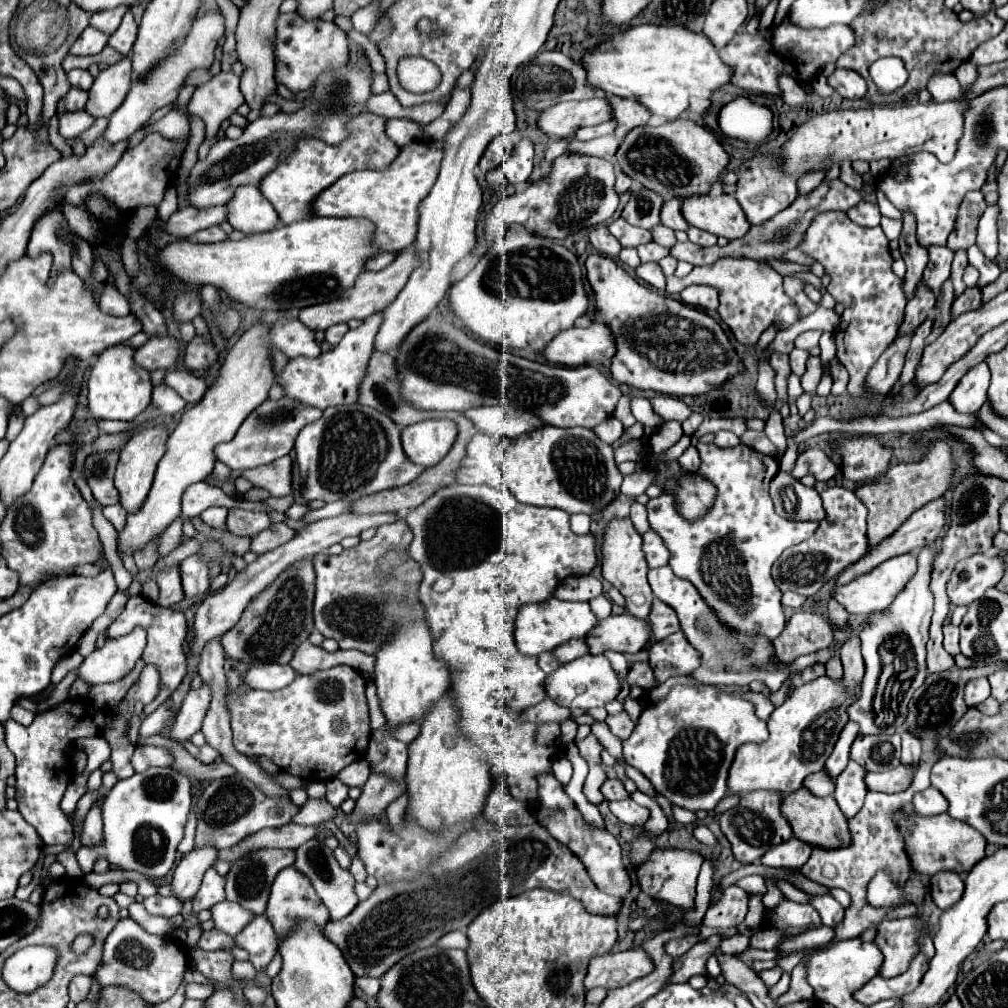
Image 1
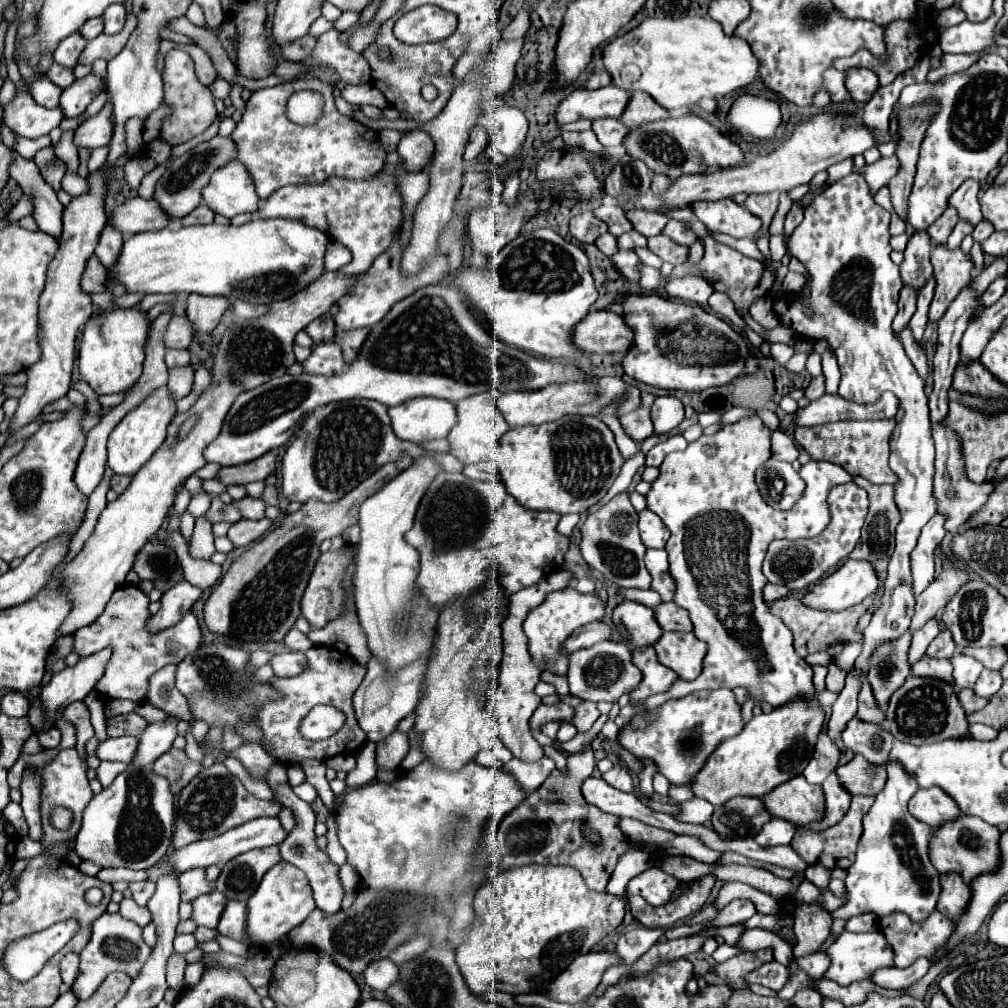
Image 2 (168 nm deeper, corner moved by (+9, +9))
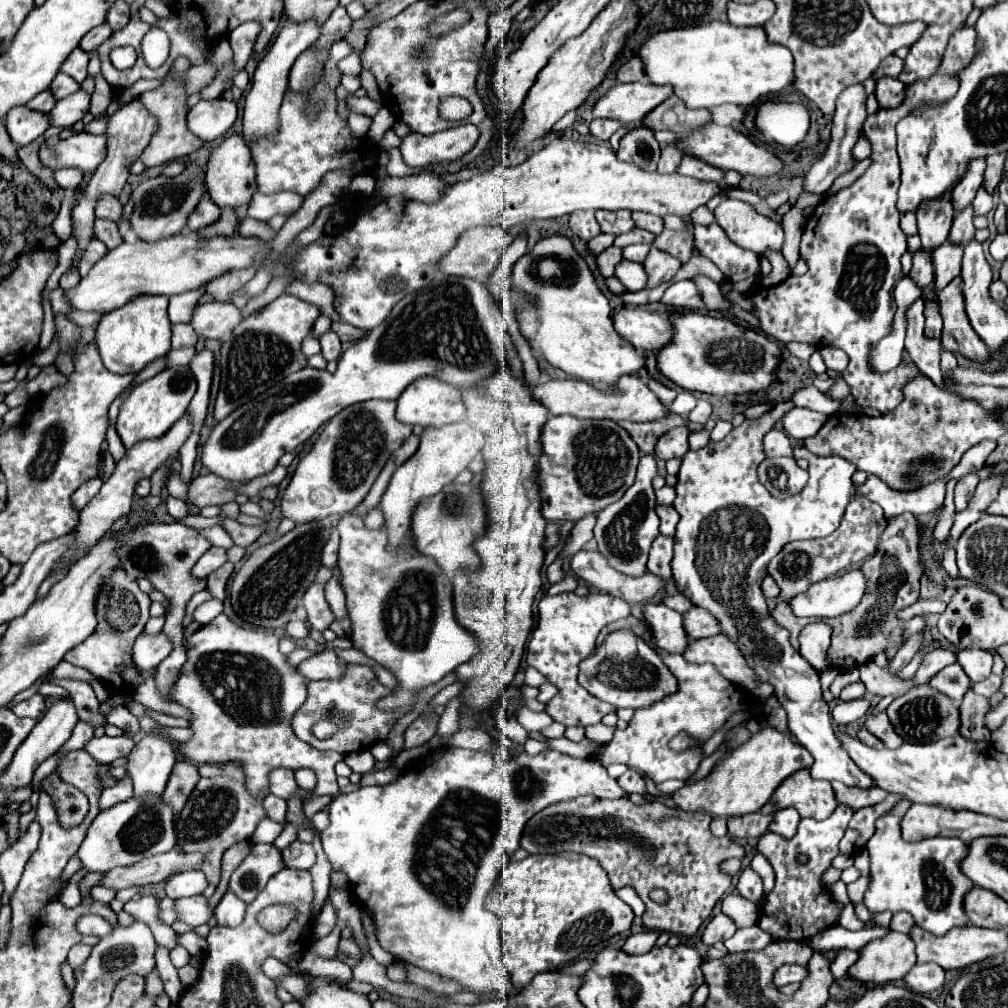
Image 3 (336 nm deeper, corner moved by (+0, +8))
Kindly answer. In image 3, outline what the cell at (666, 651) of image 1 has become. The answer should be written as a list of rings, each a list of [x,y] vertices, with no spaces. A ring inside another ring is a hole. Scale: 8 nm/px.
[[[725,634],[693,640],[689,644],[689,652],[685,652],[683,656],[685,660],[695,664],[715,664],[727,680],[741,684],[747,690],[755,690],[761,684],[755,670],[747,664],[741,648],[735,642],[731,642]]]

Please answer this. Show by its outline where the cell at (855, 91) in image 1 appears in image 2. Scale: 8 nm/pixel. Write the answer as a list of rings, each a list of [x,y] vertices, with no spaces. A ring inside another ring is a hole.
[[[856,67],[854,69],[848,69],[844,83],[846,83],[848,95],[856,103],[870,101],[870,97],[878,89],[878,77],[870,69],[856,69]]]

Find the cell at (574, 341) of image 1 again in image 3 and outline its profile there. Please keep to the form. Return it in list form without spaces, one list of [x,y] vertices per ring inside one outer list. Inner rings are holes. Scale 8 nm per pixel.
[[[627,310],[613,314],[615,328],[637,350],[661,350],[673,338],[673,324],[665,314],[653,314],[647,310]]]

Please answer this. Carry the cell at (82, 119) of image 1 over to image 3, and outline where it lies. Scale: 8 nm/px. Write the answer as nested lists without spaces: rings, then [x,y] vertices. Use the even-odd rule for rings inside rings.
[[[25,106],[13,108],[9,112],[9,138],[17,146],[31,144],[35,138],[39,138],[49,128],[49,116],[43,112],[33,112]]]

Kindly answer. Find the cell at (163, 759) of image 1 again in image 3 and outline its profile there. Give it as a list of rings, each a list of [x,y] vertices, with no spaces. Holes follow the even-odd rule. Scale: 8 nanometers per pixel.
[[[93,736],[83,746],[83,750],[93,760],[97,760],[99,764],[111,764],[113,760],[117,760],[121,756],[127,756],[129,748],[133,748],[133,740],[127,738],[127,736],[117,736],[117,738],[111,738],[111,736],[97,738],[97,736]]]

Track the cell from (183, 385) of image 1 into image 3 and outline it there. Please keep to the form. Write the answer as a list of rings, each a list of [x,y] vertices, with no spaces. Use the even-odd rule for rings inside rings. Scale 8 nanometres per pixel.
[[[173,324],[171,326],[171,332],[173,332],[173,348],[183,348],[183,346],[191,346],[197,342],[197,334],[195,330],[191,328],[191,324]]]

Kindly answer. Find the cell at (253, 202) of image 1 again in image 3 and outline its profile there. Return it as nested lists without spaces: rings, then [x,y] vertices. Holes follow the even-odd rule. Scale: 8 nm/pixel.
[[[241,134],[227,136],[209,156],[207,172],[205,172],[205,186],[209,198],[221,208],[245,208],[251,196],[257,192],[255,184],[255,162],[251,158],[251,150],[247,148]]]

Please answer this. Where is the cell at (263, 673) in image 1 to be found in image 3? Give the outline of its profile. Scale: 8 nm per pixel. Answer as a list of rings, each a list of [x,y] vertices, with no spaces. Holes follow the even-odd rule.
[[[323,650],[299,664],[299,672],[309,680],[333,680],[345,674],[347,662],[341,660],[333,650]]]

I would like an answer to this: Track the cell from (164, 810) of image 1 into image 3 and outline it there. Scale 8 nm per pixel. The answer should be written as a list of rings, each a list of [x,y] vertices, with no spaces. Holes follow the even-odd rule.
[[[145,796],[145,800],[131,798],[99,812],[81,848],[77,850],[77,858],[81,860],[81,868],[87,872],[109,872],[117,866],[129,866],[143,858],[169,852],[175,844],[177,838],[173,828],[173,810],[163,804],[161,798],[153,800],[153,796]]]

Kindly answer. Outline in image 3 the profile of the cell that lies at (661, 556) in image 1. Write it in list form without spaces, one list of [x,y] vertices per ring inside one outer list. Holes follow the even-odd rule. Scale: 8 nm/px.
[[[659,504],[657,506],[657,516],[661,518],[661,526],[659,526],[659,532],[665,534],[665,536],[673,536],[675,534],[675,526],[679,522],[679,514],[673,506],[665,506],[665,504]]]

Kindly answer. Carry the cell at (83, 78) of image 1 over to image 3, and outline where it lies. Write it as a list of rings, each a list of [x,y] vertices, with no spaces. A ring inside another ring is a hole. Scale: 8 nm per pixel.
[[[59,72],[59,74],[55,76],[55,80],[51,82],[51,86],[49,86],[49,90],[53,92],[53,96],[55,96],[57,100],[61,100],[61,98],[73,94],[73,92],[77,92],[79,88],[81,88],[81,86],[79,86],[71,76],[65,76],[63,72]]]

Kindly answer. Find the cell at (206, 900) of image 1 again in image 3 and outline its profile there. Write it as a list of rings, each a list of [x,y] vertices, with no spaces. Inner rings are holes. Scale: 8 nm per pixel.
[[[189,870],[171,876],[165,884],[165,894],[169,898],[185,898],[185,896],[197,896],[205,888],[207,888],[205,876],[201,876],[199,870]]]

